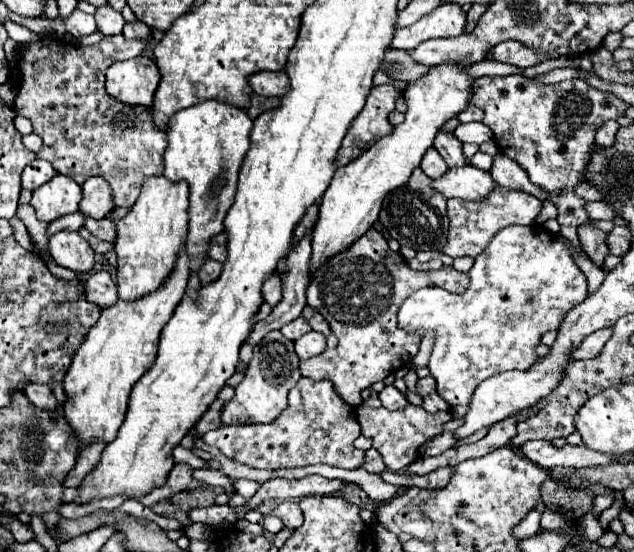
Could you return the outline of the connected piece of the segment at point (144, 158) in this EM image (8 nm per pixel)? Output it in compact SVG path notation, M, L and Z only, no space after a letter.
M106 36L102 42L92 46L74 46L52 38L34 38L20 46L20 74L22 82L16 92L16 114L32 122L34 134L38 134L44 144L40 148L40 158L48 160L60 174L70 176L78 184L84 184L90 176L102 176L112 188L114 206L130 208L136 198L140 184L146 176L160 176L164 172L162 154L166 148L166 132L156 128L152 120L150 106L126 106L106 94L106 70L116 60L128 60L144 52L148 42L126 40L124 36Z

